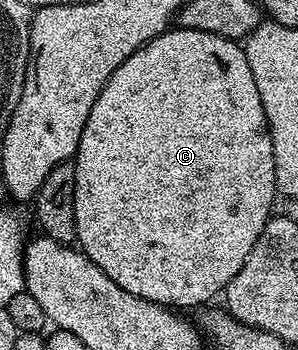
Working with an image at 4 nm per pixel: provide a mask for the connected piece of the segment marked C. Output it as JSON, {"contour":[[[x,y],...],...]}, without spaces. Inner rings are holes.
{"contour":[[[170,27],[163,34],[155,37],[154,40],[147,41],[139,50],[135,50],[135,54],[131,54],[131,58],[127,58],[127,62],[123,62],[123,66],[119,66],[119,70],[115,70],[115,74],[111,74],[111,78],[107,78],[99,98],[95,98],[95,106],[91,106],[91,114],[87,114],[87,126],[83,126],[83,138],[79,138],[79,146],[75,157],[76,243],[79,245],[80,251],[84,252],[87,258],[91,258],[91,262],[95,262],[95,266],[99,266],[99,270],[103,270],[103,274],[107,274],[107,278],[111,278],[111,282],[115,282],[115,286],[127,290],[127,294],[135,294],[147,302],[172,306],[177,310],[185,310],[181,308],[197,308],[200,304],[205,304],[208,300],[215,299],[216,296],[218,299],[224,293],[225,287],[231,282],[231,278],[235,278],[235,274],[239,274],[239,270],[243,270],[247,254],[251,254],[251,246],[255,246],[259,234],[263,234],[263,226],[268,222],[271,213],[274,211],[273,199],[278,199],[278,196],[277,179],[275,178],[275,158],[273,157],[271,134],[267,126],[263,102],[259,98],[259,89],[255,87],[255,77],[251,75],[251,66],[247,66],[245,49],[236,40],[228,40],[219,34],[207,34],[203,30]]]}

